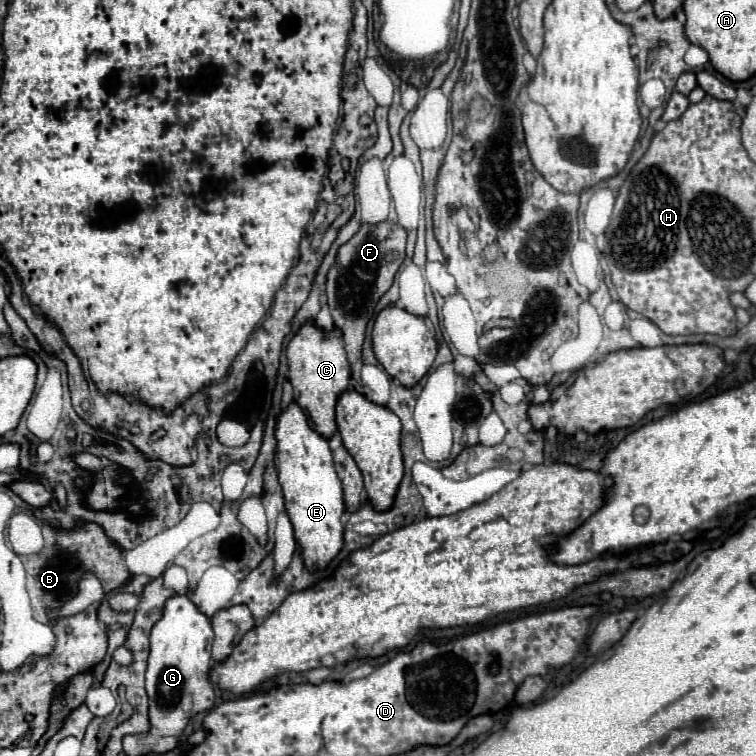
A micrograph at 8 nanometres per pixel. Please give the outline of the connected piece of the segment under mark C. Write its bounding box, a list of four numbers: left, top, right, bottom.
[287,322,349,438]

